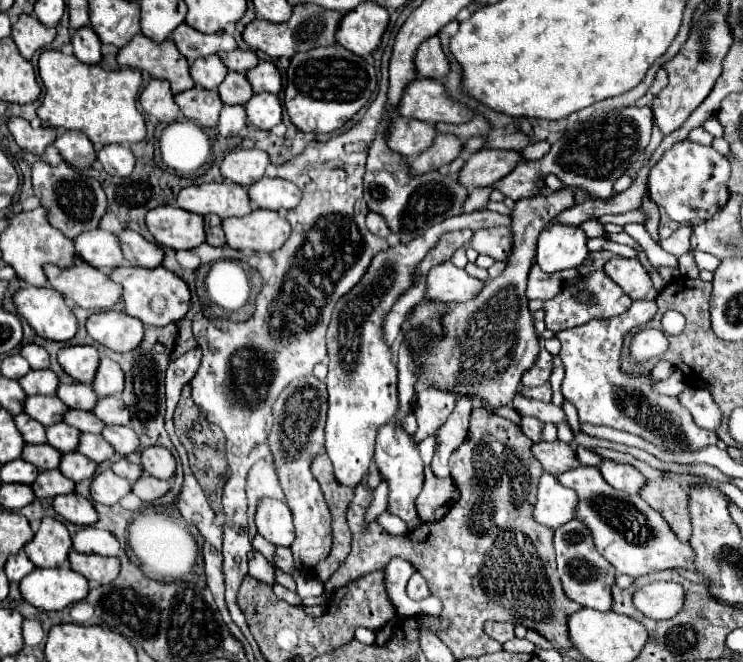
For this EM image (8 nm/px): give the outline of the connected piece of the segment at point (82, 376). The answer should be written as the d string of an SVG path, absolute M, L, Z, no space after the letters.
M66 346L58 352L58 362L76 382L92 384L94 370L98 370L100 354L94 346Z

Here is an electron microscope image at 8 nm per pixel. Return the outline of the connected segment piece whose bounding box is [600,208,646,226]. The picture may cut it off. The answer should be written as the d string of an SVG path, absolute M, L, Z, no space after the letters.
M638 208L638 210L634 210L634 212L626 212L626 214L622 214L622 216L602 216L600 218L600 222L602 224L608 224L608 222L614 222L614 224L620 224L620 226L624 226L624 224L628 224L628 222L640 222L640 224L644 224L644 212L642 212L642 208Z

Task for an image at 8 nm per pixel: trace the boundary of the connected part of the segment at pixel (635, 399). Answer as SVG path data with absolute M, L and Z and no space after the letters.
M634 300L632 306L620 316L608 320L590 320L586 324L558 332L556 336L562 344L560 358L566 370L562 394L570 402L574 402L578 418L582 422L604 424L616 430L632 432L670 452L686 452L700 446L716 444L718 442L716 432L698 428L690 412L680 406L678 398L658 396L648 386L650 378L628 378L620 370L622 338L632 328L646 324L650 318L654 318L654 314L656 314L654 300Z

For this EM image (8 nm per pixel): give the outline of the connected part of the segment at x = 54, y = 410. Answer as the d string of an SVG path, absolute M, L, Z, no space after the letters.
M28 396L24 402L24 412L38 420L42 426L62 422L66 408L68 406L58 396Z

